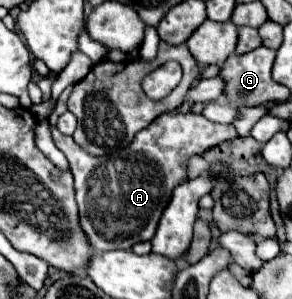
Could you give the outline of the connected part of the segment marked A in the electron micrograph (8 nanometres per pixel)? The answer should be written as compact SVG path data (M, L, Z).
M164 112L160 114L148 128L138 132L138 138L134 142L110 156L100 156L94 158L82 150L72 136L62 134L56 126L50 124L50 132L54 138L54 144L64 152L64 156L70 162L74 182L76 182L76 202L80 208L80 224L92 244L94 250L130 250L136 242L150 240L156 232L158 220L170 200L170 192L174 184L186 180L186 160L192 154L202 154L202 150L212 148L214 144L222 144L222 140L230 140L236 136L236 130L232 124L218 124L202 114L194 112Z

